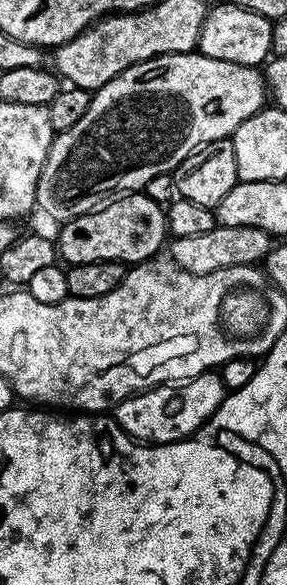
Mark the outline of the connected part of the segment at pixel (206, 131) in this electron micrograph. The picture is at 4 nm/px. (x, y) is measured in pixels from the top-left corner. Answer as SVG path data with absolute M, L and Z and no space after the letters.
M194 50L191 52L172 52L171 54L163 54L162 56L156 56L150 60L139 62L135 66L123 70L115 78L111 78L111 82L107 82L102 88L96 89L92 93L92 98L91 106L87 106L87 114L83 114L83 118L79 118L79 122L75 122L75 126L71 126L71 130L63 130L54 135L51 146L49 147L49 153L47 154L47 162L43 162L43 170L39 174L36 207L38 209L42 208L51 219L57 220L56 222L74 220L83 214L96 212L98 208L104 208L110 200L120 197L123 194L121 178L125 174L129 174L129 172L135 172L135 170L141 168L141 189L144 190L147 182L151 182L151 178L172 173L174 168L178 168L190 154L196 152L204 144L210 144L216 140L230 139L233 131L243 121L251 118L254 114L260 112L262 108L266 107L267 85L264 75L256 67L223 62L219 58L207 58L199 50Z

